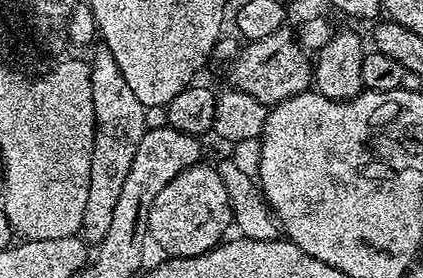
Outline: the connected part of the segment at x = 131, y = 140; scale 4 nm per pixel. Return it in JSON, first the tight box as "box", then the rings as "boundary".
{"box":[81,47,148,247],"boundary":[[[99,47],[95,51],[90,64],[95,123],[94,149],[93,159],[90,161],[89,197],[86,200],[81,230],[83,240],[91,247],[97,247],[104,241],[109,226],[113,223],[113,212],[117,207],[118,197],[125,187],[126,176],[129,175],[133,159],[137,155],[139,143],[148,130],[145,123],[146,106],[130,90],[124,72],[117,66],[110,50]]]}

